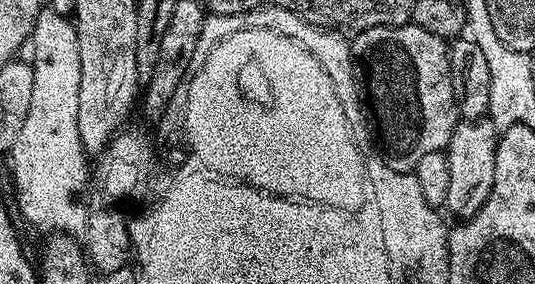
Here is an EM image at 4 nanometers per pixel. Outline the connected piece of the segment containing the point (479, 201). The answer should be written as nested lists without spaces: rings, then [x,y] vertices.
[[[487,117],[461,121],[453,129],[453,137],[445,148],[449,161],[449,197],[446,210],[452,211],[456,220],[474,217],[489,197],[493,189],[496,142],[497,130]]]

